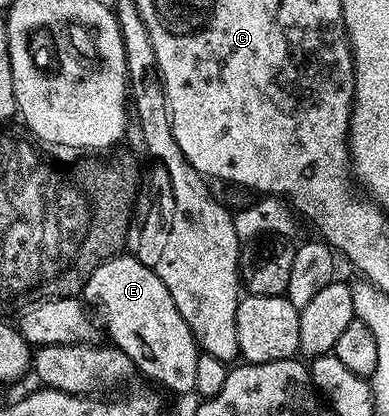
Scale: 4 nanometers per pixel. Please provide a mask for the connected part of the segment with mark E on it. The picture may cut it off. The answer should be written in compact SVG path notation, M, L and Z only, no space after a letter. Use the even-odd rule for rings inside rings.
M132 254L112 256L93 270L84 284L82 296L85 301L93 300L108 311L112 319L112 336L116 339L115 347L131 356L133 365L152 379L149 381L172 394L193 391L194 369L198 367L202 353L190 326L186 326L186 318L178 314L178 306L174 306L174 298L170 298L166 282L162 282L154 270L147 268ZM128 340L141 340L148 344L148 352L136 352L135 346L128 344Z

